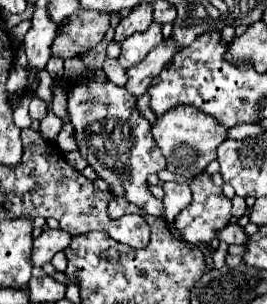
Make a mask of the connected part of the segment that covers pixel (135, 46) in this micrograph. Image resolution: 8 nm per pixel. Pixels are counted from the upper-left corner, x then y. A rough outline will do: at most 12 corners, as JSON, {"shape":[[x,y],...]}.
{"shape":[[161,23],[123,41],[119,63],[129,69],[163,41]]}

